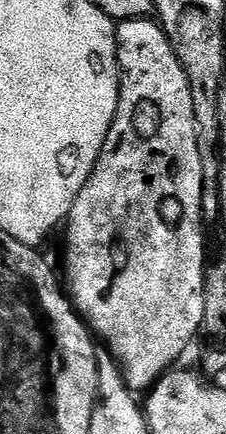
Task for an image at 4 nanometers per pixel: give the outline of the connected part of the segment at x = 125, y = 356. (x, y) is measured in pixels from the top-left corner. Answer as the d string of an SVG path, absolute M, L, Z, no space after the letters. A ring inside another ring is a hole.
M145 18L138 20L123 20L117 25L116 35L118 37L118 70L120 73L120 83L118 85L118 109L114 115L114 121L112 126L108 130L106 135L106 141L102 147L102 153L100 158L96 162L96 166L92 170L92 174L88 178L88 182L80 190L80 194L76 198L76 202L72 206L70 215L68 217L68 223L65 225L66 232L70 235L70 245L66 248L66 276L64 272L64 284L68 289L68 295L78 313L82 317L83 321L88 325L91 333L100 335L106 339L109 355L113 356L118 361L119 368L122 369L123 376L126 377L126 387L135 394L145 393L148 389L152 388L154 383L159 380L167 370L173 369L175 365L179 363L178 360L182 356L182 351L189 346L194 340L194 335L201 333L202 323L204 322L205 314L205 274L208 267L208 260L206 260L206 236L202 233L202 227L204 227L204 221L202 219L202 190L204 187L204 181L202 178L202 156L198 152L198 143L196 142L196 114L194 113L194 103L192 102L192 90L190 89L190 83L188 82L188 74L182 69L182 64L176 58L174 53L174 47L171 46L169 38L166 37L166 32L162 29L161 24L155 22L153 19Z

